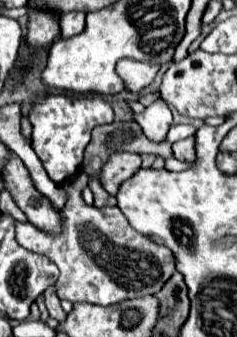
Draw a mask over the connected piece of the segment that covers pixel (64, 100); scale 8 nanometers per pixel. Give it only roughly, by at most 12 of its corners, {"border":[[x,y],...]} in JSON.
{"border":[[100,96],[36,98],[32,148],[52,182],[80,172],[94,126]]}

